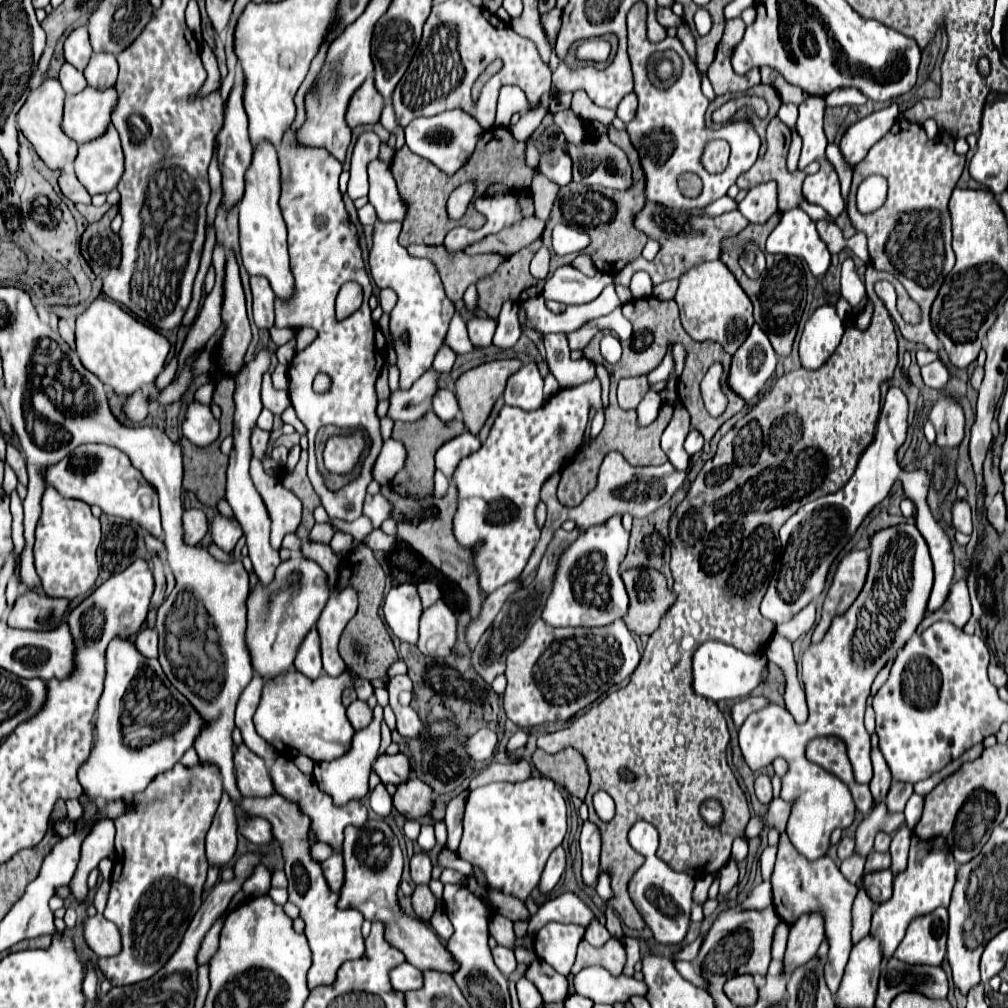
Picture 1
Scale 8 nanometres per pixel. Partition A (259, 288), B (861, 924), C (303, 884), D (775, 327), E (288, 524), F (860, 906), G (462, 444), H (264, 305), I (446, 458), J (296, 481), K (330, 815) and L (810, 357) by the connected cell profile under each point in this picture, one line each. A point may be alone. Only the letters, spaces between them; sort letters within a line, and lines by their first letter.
A H
B F
C
D
E
G I
J
K
L

